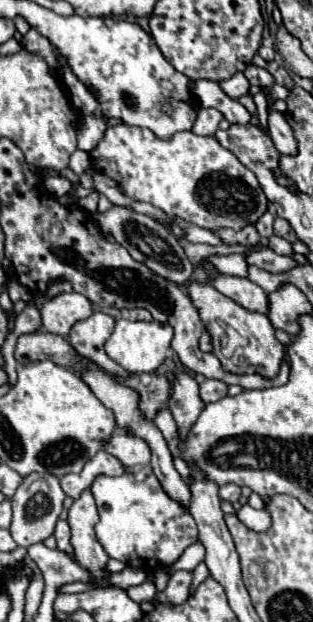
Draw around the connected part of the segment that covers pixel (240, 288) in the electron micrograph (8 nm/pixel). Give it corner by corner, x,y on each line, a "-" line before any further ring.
217,275
215,279
209,279
209,283
223,295
227,295
229,299
233,299
235,303
239,303
241,307
245,307
247,311
253,313
263,313
267,315
267,293
255,285
249,279
243,277
229,277
229,275

